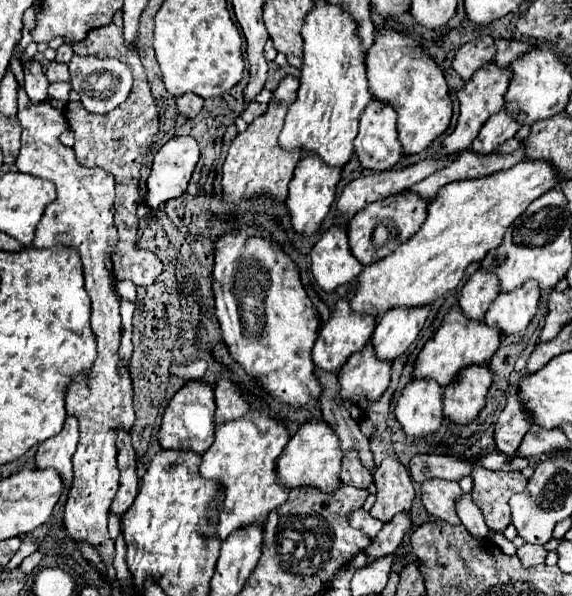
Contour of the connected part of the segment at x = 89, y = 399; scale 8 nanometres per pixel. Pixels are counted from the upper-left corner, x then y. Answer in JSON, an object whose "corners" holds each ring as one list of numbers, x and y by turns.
{"corners":[[18,88,18,120,22,126,22,148,16,158,18,172,32,174,36,178,44,178,54,182,56,200,52,200,42,220,36,228,36,238,32,240,32,248,52,248,66,246,76,248,84,268,86,292,92,300,92,316,90,326,98,344,98,356,88,374,74,376,68,392,66,392,66,410,68,414,78,418,80,440,78,448,72,456,72,486,68,490,68,500,64,506,64,528,74,542,88,542,98,548,104,556,104,544,114,544,108,534,108,512,118,490,120,470,116,466,116,440,114,440,114,424,122,424,128,430,134,424,134,408,132,408,132,380,128,370,118,372,118,346,122,334,120,320,120,300,114,288,112,278,112,262,110,252,114,242,118,242,116,226,112,222,114,216,114,176,110,176,102,168,86,168,82,166,72,148,60,144,60,134,68,130,64,112,52,108,50,102,32,104,26,96,24,88]]}

